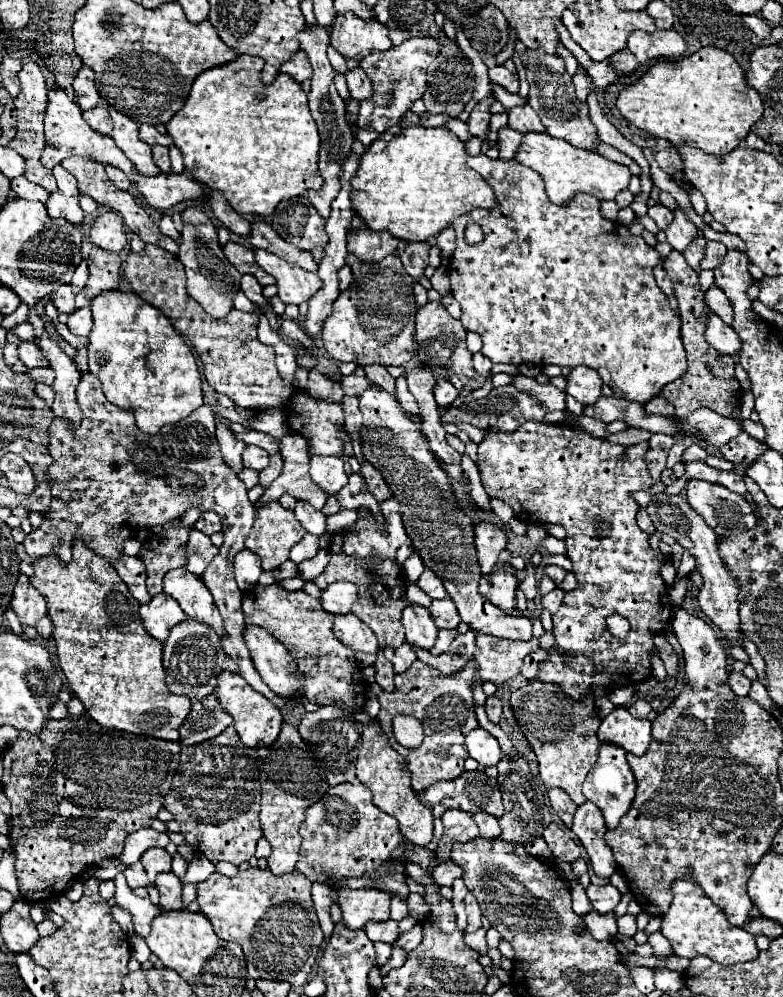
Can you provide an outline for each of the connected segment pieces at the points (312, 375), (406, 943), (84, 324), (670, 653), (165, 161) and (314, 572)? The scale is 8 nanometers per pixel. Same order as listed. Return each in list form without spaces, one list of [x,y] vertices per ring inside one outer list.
[[[317,370],[309,372],[309,382],[307,382],[305,392],[317,400],[341,402],[341,398],[343,398],[343,388],[339,386],[339,382],[317,372]]]
[[[415,924],[415,926],[413,926],[409,932],[403,932],[395,944],[397,944],[397,946],[401,946],[401,948],[405,948],[407,952],[411,952],[413,948],[417,948],[417,946],[419,946],[421,938],[423,938],[421,924]]]
[[[83,306],[81,310],[75,310],[73,314],[69,314],[67,328],[75,336],[87,336],[91,332],[91,324],[93,324],[91,310],[89,310],[89,306]]]
[[[654,634],[653,641],[661,659],[663,660],[667,675],[677,677],[679,674],[679,661],[673,647],[663,634]]]
[[[153,146],[153,162],[155,162],[155,166],[159,166],[161,172],[171,172],[169,150],[165,146]]]
[[[321,550],[315,558],[303,560],[301,564],[297,564],[297,576],[303,578],[303,580],[313,580],[313,578],[317,578],[317,576],[325,570],[329,558],[331,558],[329,550]]]

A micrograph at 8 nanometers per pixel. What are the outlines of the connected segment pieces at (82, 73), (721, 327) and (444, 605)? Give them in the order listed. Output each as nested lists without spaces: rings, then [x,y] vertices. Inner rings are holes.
[[[81,68],[79,70],[79,74],[73,80],[73,92],[75,92],[75,102],[79,104],[81,110],[93,110],[95,106],[105,104],[105,100],[99,96],[99,92],[95,88],[91,68]]]
[[[711,310],[707,312],[705,338],[709,340],[709,346],[723,354],[733,354],[741,350],[741,338],[737,336],[737,332],[731,326],[725,326],[725,322],[721,322],[721,318],[717,318],[717,314],[713,314]]]
[[[445,598],[445,600],[433,600],[429,612],[433,616],[433,622],[439,628],[451,630],[451,628],[457,628],[459,622],[461,622],[461,618],[459,618],[459,614],[455,610],[455,604],[449,598]]]

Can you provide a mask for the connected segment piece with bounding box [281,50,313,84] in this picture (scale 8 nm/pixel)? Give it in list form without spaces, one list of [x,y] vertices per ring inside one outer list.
[[[301,50],[293,54],[293,58],[289,62],[285,62],[285,66],[281,66],[281,72],[289,74],[295,82],[303,82],[303,80],[309,80],[313,70],[309,66],[309,60],[307,60],[307,54],[303,54]]]

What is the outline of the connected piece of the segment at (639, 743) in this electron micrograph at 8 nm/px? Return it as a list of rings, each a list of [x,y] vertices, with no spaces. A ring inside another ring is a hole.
[[[615,708],[597,730],[599,742],[621,746],[625,752],[643,756],[651,742],[651,722],[647,718],[637,720],[625,708]]]

